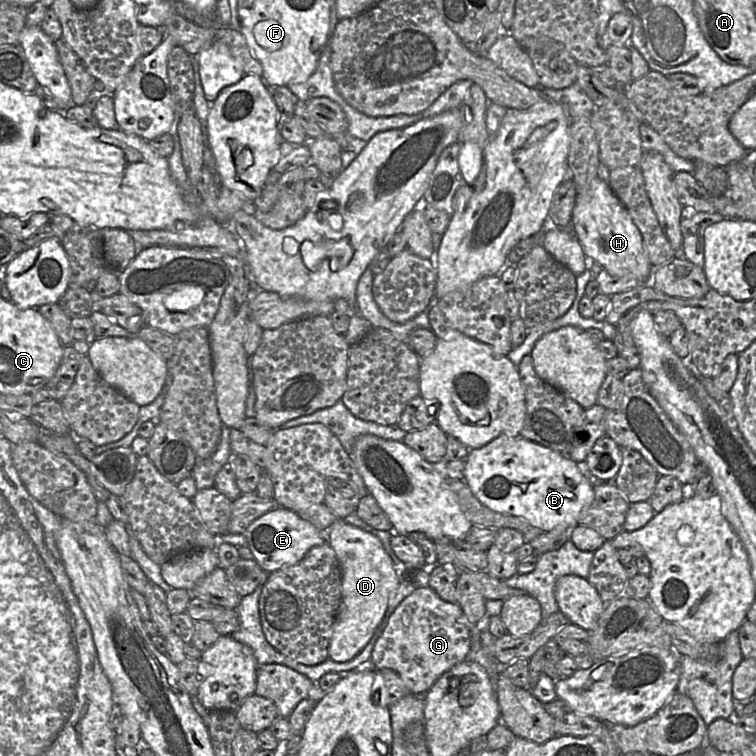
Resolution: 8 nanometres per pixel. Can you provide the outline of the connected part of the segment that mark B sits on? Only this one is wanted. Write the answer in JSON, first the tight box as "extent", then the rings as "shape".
{"extent":[464,433,595,531],"shape":[[[501,433],[483,447],[470,449],[465,463],[464,481],[480,502],[494,511],[523,517],[543,531],[575,528],[581,511],[595,497],[593,484],[580,471],[577,462],[521,435],[512,437]]]}

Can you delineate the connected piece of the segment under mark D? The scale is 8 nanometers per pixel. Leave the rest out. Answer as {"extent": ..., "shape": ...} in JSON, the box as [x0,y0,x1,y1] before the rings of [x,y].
{"extent":[325,520,400,662],"shape":[[[337,520],[325,535],[338,558],[342,577],[342,597],[329,643],[329,658],[335,662],[347,662],[371,640],[400,579],[392,559],[377,536],[344,520]]]}

